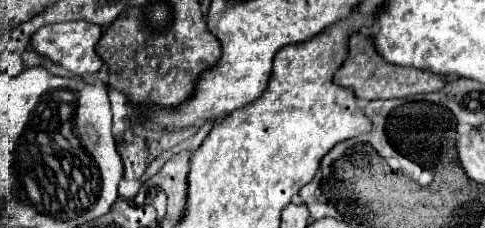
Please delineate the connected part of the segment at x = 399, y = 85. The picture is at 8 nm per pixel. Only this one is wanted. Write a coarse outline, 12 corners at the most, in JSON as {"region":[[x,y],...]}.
{"region":[[353,34],[335,74],[361,100],[405,98],[445,88],[445,76],[401,68]]}

